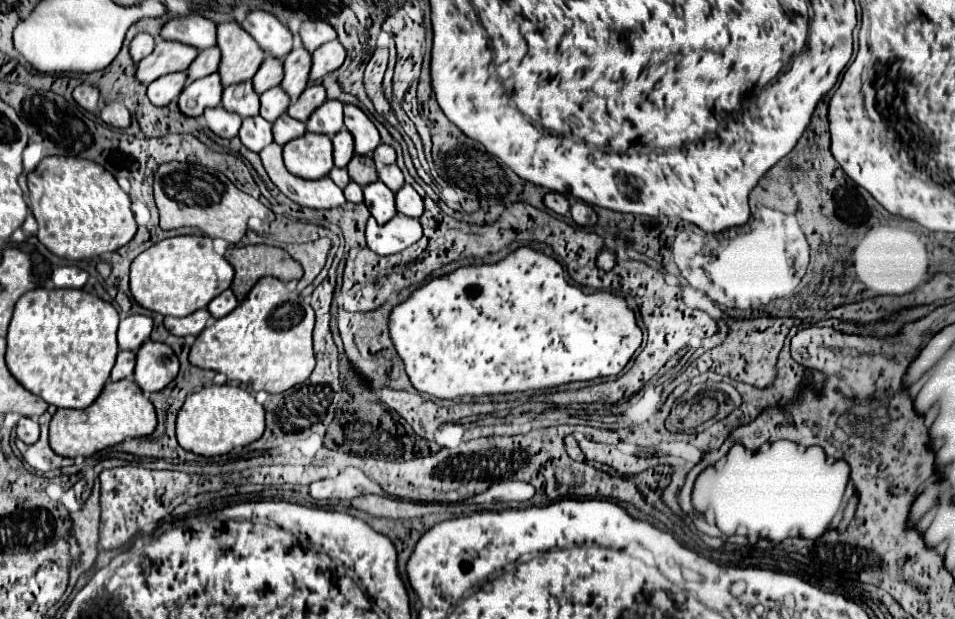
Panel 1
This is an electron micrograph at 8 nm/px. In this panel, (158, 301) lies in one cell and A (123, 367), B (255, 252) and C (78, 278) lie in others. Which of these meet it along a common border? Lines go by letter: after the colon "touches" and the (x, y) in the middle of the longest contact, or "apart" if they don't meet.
A: apart
B: touches (232, 268)
C: apart

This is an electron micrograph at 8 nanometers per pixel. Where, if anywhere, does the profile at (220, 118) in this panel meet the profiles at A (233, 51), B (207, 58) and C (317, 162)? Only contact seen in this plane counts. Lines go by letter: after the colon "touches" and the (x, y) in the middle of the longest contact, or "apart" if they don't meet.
A: apart
B: apart
C: apart

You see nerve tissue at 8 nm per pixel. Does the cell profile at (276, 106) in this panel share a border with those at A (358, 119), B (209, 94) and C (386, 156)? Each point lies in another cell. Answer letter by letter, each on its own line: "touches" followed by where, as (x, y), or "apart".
A: apart
B: apart
C: apart

